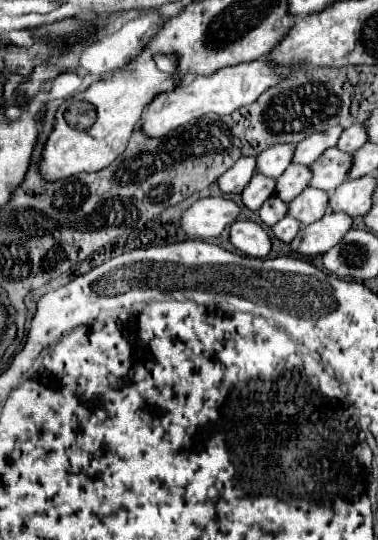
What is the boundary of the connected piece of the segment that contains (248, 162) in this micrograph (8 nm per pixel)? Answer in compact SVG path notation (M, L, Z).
M241 157L231 169L227 169L219 179L217 185L223 193L241 193L243 187L255 173L255 157Z

